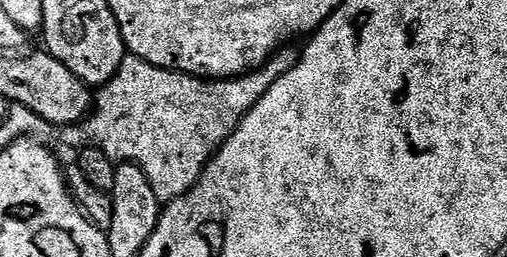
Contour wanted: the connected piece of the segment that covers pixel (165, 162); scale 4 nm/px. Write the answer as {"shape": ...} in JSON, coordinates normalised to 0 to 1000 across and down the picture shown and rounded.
{"shape":[[[558,179],[533,222],[523,257],[499,280],[460,304],[422,307],[300,257],[300,241],[284,241],[284,226],[252,210],[245,241],[237,241],[237,272],[229,272],[225,300],[183,362],[178,447],[154,482],[124,494],[118,537],[122,521],[124,553],[144,584],[195,576],[221,626],[274,638],[284,677],[292,677],[300,739],[308,739],[308,770],[321,786],[345,778],[391,716],[408,638],[448,537],[469,502],[497,412],[505,412],[513,381],[521,381],[521,366],[536,350],[536,319],[560,304],[568,272],[584,272],[594,222],[594,183]]]}

